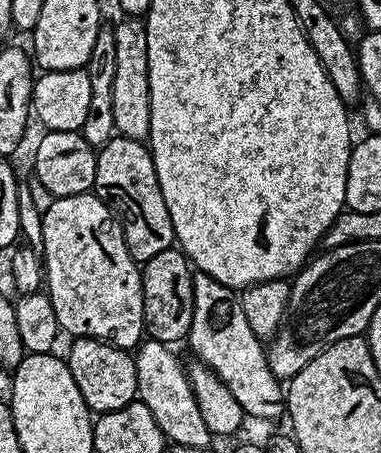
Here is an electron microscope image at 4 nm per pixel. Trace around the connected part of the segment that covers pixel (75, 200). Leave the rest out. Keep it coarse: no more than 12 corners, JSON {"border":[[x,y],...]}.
{"border":[[89,191],[41,221],[61,330],[135,350],[142,269]]}

